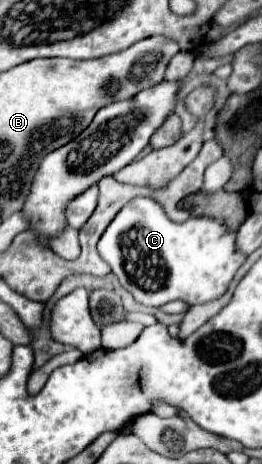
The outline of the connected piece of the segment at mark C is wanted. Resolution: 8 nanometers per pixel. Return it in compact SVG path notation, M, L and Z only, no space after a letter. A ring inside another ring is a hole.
M134 197L118 211L98 241L98 253L112 267L122 287L126 287L138 303L148 307L160 307L176 299L188 305L208 303L228 289L234 273L246 261L246 255L236 247L236 231L228 231L222 221L214 217L190 217L184 223L174 223L166 217L162 205L150 197Z

